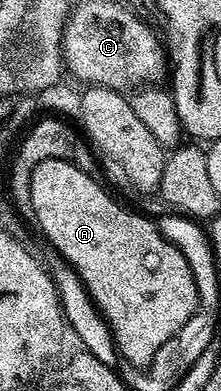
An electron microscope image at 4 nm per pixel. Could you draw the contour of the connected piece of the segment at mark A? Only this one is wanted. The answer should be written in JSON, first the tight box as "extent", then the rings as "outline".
{"extent":[29,157,197,367],"outline":[[[68,157],[43,160],[31,172],[29,210],[45,238],[62,254],[60,256],[81,278],[86,292],[113,334],[118,355],[128,365],[148,367],[149,362],[191,320],[197,307],[195,276],[179,248],[175,248],[161,234],[156,221],[144,218],[125,206],[120,206],[91,175],[80,170]]]}

